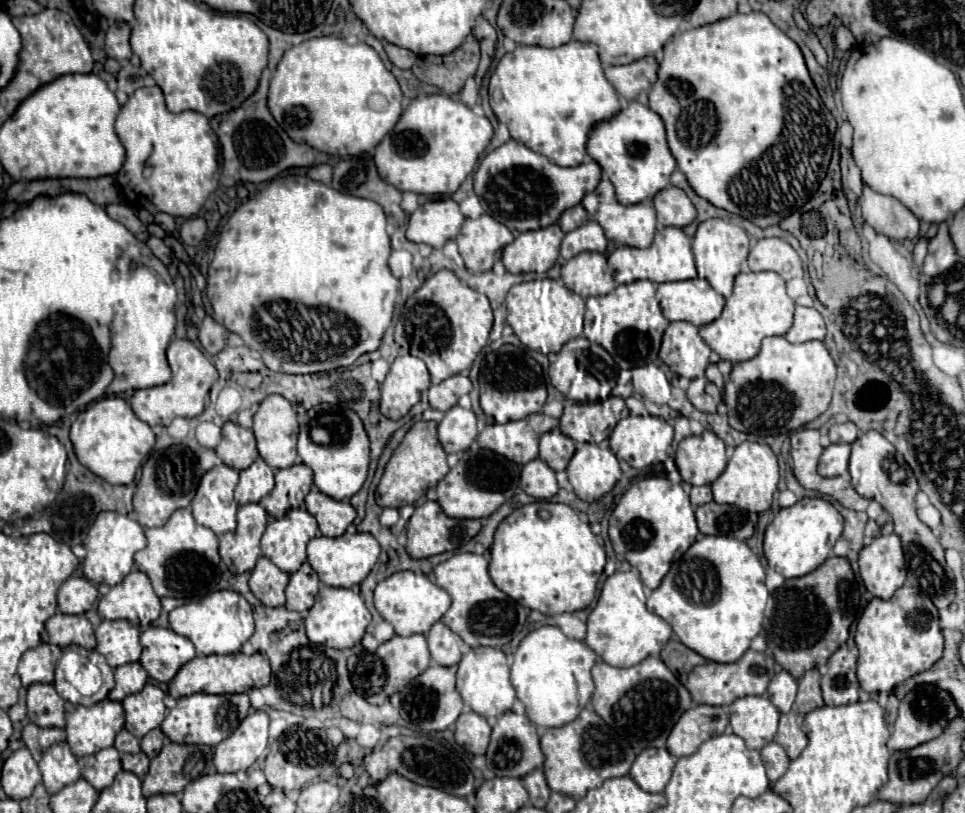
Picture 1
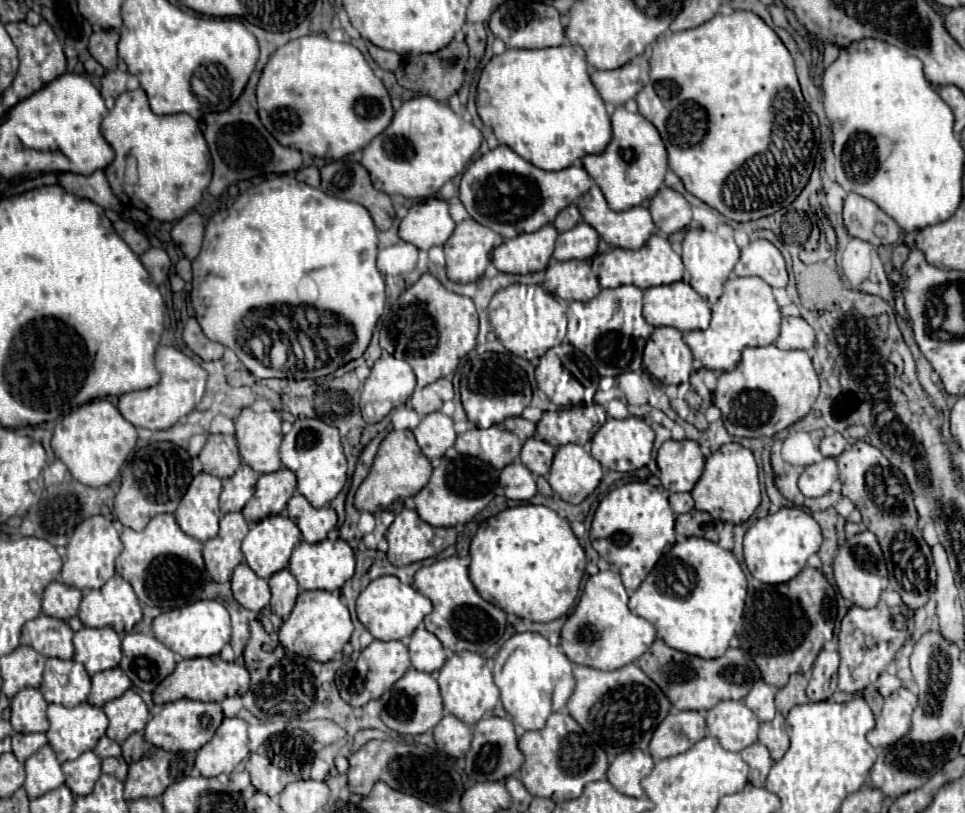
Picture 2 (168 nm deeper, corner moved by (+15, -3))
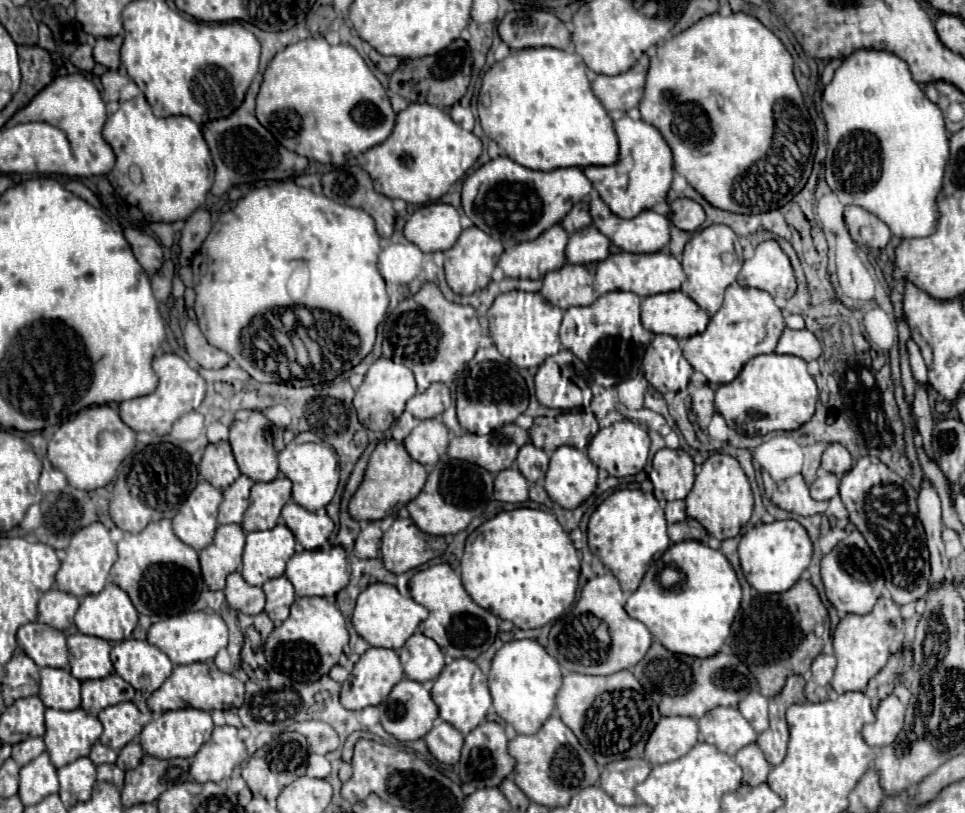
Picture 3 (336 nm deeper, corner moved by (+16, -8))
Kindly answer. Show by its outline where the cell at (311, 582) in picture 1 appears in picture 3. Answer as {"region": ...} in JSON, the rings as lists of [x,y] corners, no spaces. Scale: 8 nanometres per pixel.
{"region":[[[286,576],[272,578],[262,586],[266,594],[266,614],[274,622],[284,622],[288,618],[288,610],[294,602],[294,586]]]}

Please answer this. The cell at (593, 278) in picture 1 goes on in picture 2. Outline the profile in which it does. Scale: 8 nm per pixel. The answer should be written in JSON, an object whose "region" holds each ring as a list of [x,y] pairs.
{"region":[[[551,261],[545,271],[545,287],[565,301],[589,301],[601,291],[589,261]]]}

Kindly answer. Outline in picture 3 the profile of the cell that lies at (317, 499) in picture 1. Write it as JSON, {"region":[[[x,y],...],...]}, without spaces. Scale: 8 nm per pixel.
{"region":[[[288,502],[282,508],[282,522],[292,530],[296,540],[306,550],[320,548],[334,530],[334,522],[326,514],[326,510],[308,512],[296,502]]]}

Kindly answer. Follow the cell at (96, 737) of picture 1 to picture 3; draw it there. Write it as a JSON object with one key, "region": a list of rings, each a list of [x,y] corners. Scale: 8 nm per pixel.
{"region":[[[82,708],[72,712],[46,710],[46,752],[56,768],[62,768],[76,758],[88,756],[92,744],[100,738],[102,724]]]}

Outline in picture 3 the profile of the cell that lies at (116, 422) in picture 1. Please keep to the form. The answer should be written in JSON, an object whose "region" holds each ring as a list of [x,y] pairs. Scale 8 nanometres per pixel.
{"region":[[[110,406],[84,408],[74,420],[64,422],[48,442],[48,460],[54,468],[62,470],[68,484],[80,490],[96,490],[110,484],[122,460],[132,452],[136,432],[126,426],[118,412]]]}

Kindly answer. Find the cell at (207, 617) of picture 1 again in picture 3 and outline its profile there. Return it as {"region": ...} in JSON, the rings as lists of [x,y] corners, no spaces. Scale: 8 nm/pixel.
{"region":[[[186,612],[152,624],[148,630],[148,642],[166,652],[174,664],[206,662],[212,660],[218,650],[228,646],[228,628],[226,622],[214,612]]]}

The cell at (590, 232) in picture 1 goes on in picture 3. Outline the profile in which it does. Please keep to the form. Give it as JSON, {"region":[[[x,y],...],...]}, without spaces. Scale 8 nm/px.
{"region":[[[596,226],[582,228],[574,232],[566,244],[566,262],[570,264],[590,264],[600,262],[608,256],[610,240],[598,232]]]}

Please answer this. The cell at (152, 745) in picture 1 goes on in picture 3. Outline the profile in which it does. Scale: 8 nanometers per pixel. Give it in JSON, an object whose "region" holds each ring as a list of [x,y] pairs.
{"region":[[[132,740],[132,742],[128,742],[128,744],[118,752],[116,766],[122,768],[122,770],[132,770],[132,768],[136,768],[136,766],[140,764],[142,756],[144,756],[142,746],[140,746],[136,740]]]}

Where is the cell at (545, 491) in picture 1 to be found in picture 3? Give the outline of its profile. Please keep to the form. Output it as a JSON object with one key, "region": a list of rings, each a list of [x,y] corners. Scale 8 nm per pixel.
{"region":[[[516,466],[496,474],[494,498],[510,504],[520,504],[528,500],[528,480],[522,476],[522,472]]]}

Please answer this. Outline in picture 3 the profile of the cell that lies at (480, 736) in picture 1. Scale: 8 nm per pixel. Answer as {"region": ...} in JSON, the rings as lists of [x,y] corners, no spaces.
{"region":[[[442,722],[426,734],[426,744],[438,762],[456,764],[460,760],[460,748],[464,746],[464,736],[452,724]]]}

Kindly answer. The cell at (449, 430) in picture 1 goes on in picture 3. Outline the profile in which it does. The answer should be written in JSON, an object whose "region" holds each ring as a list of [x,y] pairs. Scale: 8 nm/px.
{"region":[[[436,418],[422,420],[404,440],[408,454],[420,464],[436,464],[448,450],[448,428]]]}

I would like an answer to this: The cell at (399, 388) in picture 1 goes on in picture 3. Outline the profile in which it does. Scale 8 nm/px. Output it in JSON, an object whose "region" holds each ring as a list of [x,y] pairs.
{"region":[[[378,358],[362,386],[356,390],[356,396],[354,396],[354,408],[358,412],[358,418],[360,422],[368,428],[368,430],[386,430],[402,412],[404,412],[404,406],[406,402],[416,394],[416,380],[412,376],[412,370],[402,366],[402,364],[396,364],[392,362],[390,358]]]}

